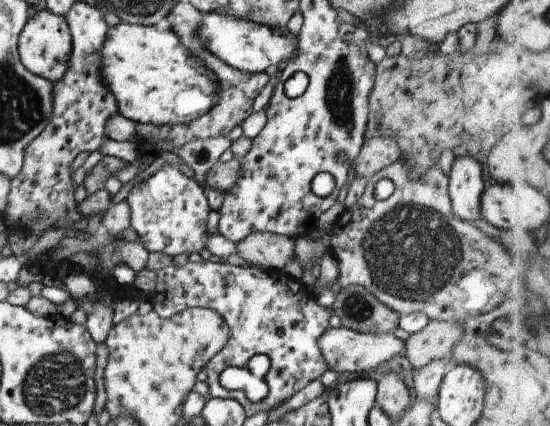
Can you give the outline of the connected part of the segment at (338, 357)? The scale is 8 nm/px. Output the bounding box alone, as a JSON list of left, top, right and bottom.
[319,328,406,373]

